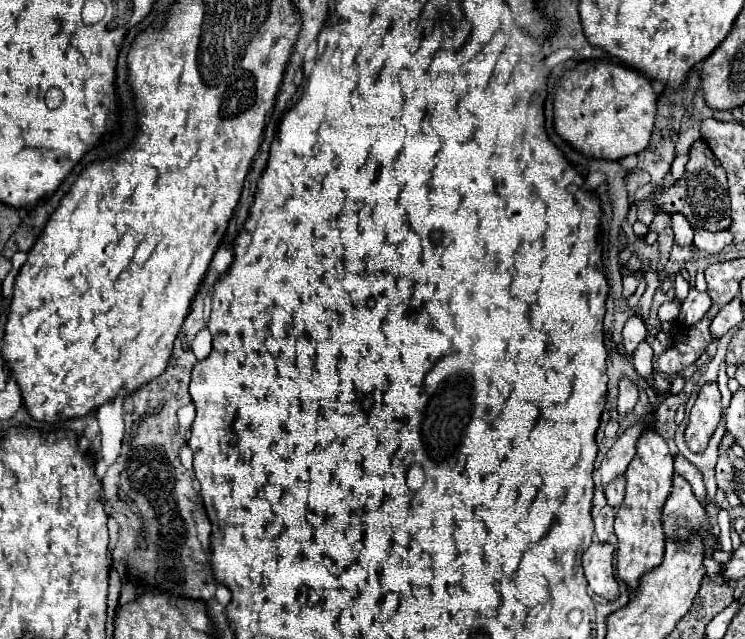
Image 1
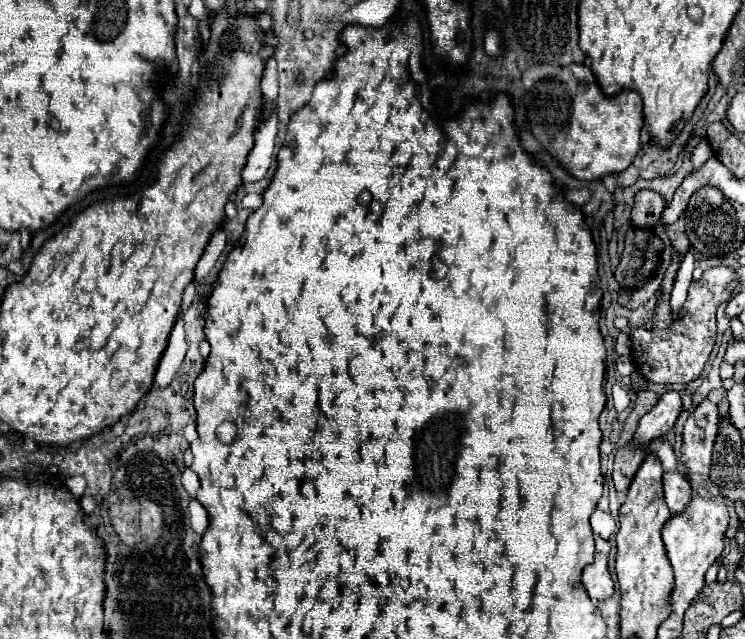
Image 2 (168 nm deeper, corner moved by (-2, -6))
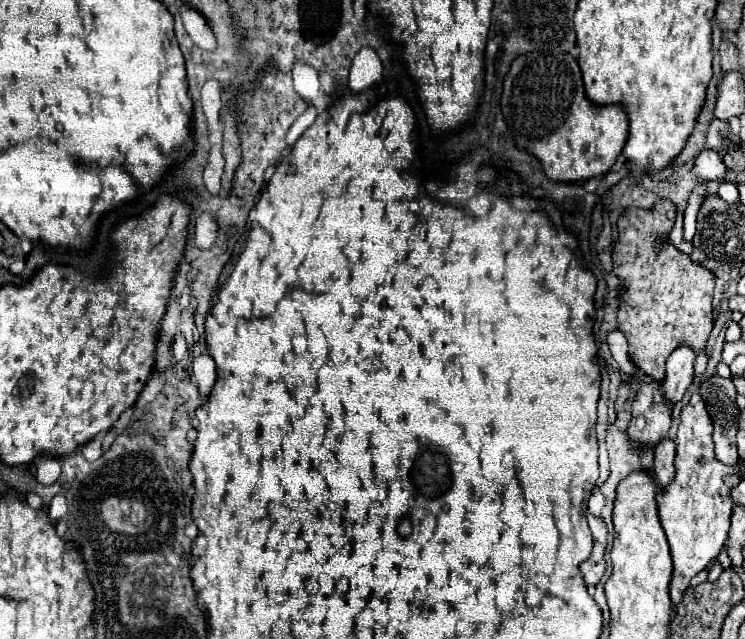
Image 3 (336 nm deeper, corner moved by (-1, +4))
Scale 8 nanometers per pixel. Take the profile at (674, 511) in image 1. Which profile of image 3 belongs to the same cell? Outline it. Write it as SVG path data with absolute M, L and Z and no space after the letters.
M665 438L661 442L661 446L655 448L655 466L653 472L659 478L661 486L669 486L669 482L673 480L673 460L675 460L675 442Z

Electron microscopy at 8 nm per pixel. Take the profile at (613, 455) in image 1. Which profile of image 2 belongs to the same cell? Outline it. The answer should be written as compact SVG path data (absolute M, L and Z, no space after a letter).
M666 392L660 396L660 400L656 402L656 406L642 416L636 434L634 434L634 442L636 446L648 444L650 440L658 438L658 436L666 436L672 428L676 418L682 412L682 400L678 392Z

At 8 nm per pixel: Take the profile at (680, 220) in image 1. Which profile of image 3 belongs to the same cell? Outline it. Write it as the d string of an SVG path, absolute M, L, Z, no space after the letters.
M701 150L693 162L691 172L703 182L723 182L727 176L727 168L715 150Z

